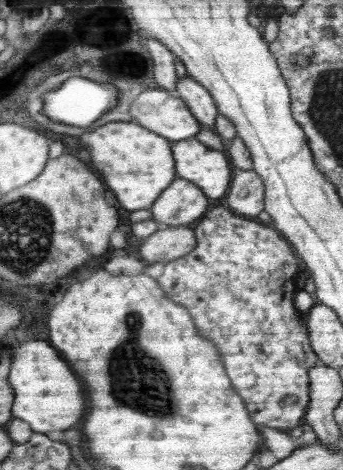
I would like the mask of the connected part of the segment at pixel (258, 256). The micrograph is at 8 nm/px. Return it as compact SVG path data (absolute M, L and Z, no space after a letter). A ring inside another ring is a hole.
M215 206L193 226L196 248L182 258L165 263L158 283L165 295L187 307L197 331L217 345L231 386L241 396L251 420L258 426L285 432L299 426L309 406L309 370L320 364L309 343L305 314L295 309L293 298L303 270L292 245L270 224L246 219L230 208Z

